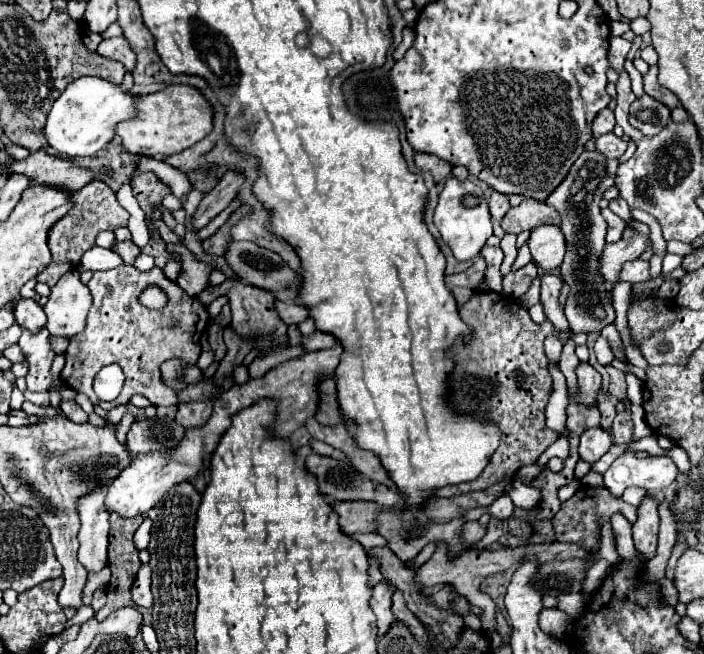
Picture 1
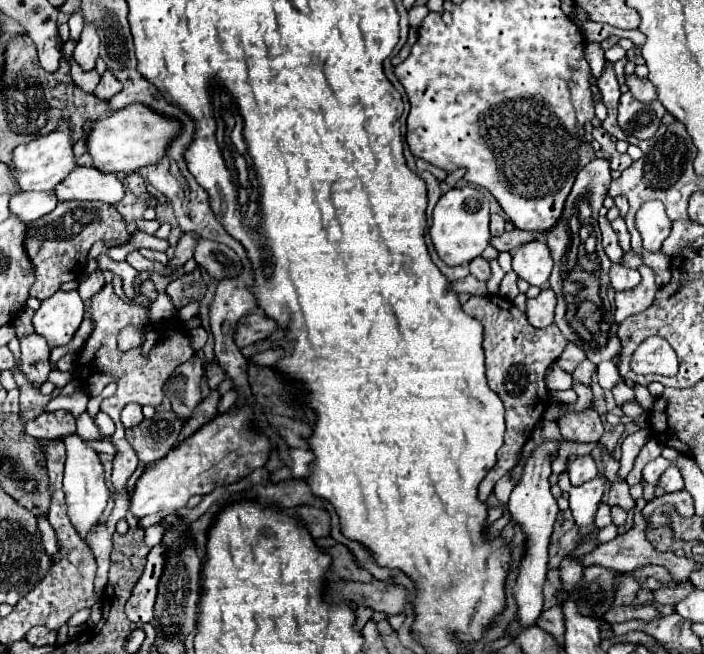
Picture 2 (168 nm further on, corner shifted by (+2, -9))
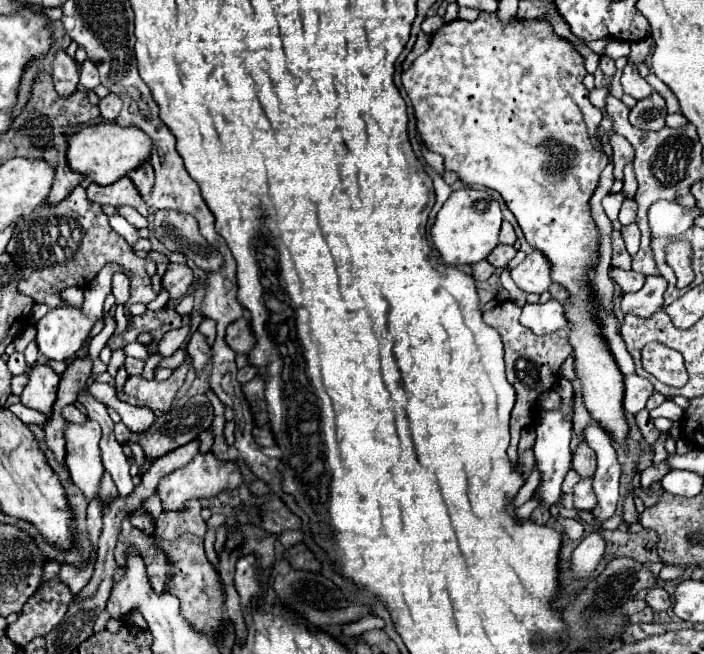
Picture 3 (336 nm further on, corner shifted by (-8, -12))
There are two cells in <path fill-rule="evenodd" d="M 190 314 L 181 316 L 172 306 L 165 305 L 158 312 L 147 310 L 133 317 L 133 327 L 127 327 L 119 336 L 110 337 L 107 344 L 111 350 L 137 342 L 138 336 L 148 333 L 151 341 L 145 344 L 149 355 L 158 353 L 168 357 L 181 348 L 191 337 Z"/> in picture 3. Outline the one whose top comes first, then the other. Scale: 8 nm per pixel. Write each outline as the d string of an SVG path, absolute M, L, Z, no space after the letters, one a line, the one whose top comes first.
M168 304L158 312L147 310L140 316L134 316L133 327L127 327L119 336L110 337L107 344L112 351L117 350L131 342L137 342L138 336L142 333L148 333L151 341L146 343L145 347L149 355L152 355L158 352L158 345L166 332L189 325L190 314L181 316L172 304Z
M181 326L181 328L169 330L160 340L158 355L162 357L171 356L188 341L189 337L191 337L191 326Z

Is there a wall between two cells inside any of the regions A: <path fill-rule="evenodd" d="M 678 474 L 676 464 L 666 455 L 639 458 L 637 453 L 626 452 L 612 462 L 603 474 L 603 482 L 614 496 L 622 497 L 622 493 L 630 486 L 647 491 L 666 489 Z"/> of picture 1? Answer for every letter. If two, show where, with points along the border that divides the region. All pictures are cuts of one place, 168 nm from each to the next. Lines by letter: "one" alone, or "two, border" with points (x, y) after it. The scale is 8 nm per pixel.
A: one

